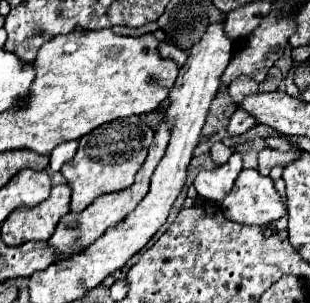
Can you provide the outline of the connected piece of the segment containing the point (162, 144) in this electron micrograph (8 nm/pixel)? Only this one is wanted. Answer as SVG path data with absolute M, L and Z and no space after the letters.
M162 121L162 123L156 127L156 131L154 131L154 141L152 141L152 145L150 145L150 149L148 149L148 157L146 157L144 165L142 165L140 171L136 173L134 185L130 185L128 189L122 189L122 191L118 191L118 193L108 193L108 195L96 197L96 199L92 201L92 205L88 205L88 209L84 209L82 213L68 213L68 215L64 215L64 217L60 219L54 235L48 239L50 245L52 245L62 257L68 257L68 255L72 255L72 253L84 251L84 249L86 249L88 245L92 245L98 237L102 237L108 227L120 223L120 221L142 201L142 197L146 197L146 193L148 193L148 189L150 189L150 177L152 177L156 165L160 163L160 159L162 159L162 155L164 155L164 151L166 151L168 141L170 141L170 125L168 125L166 121Z

